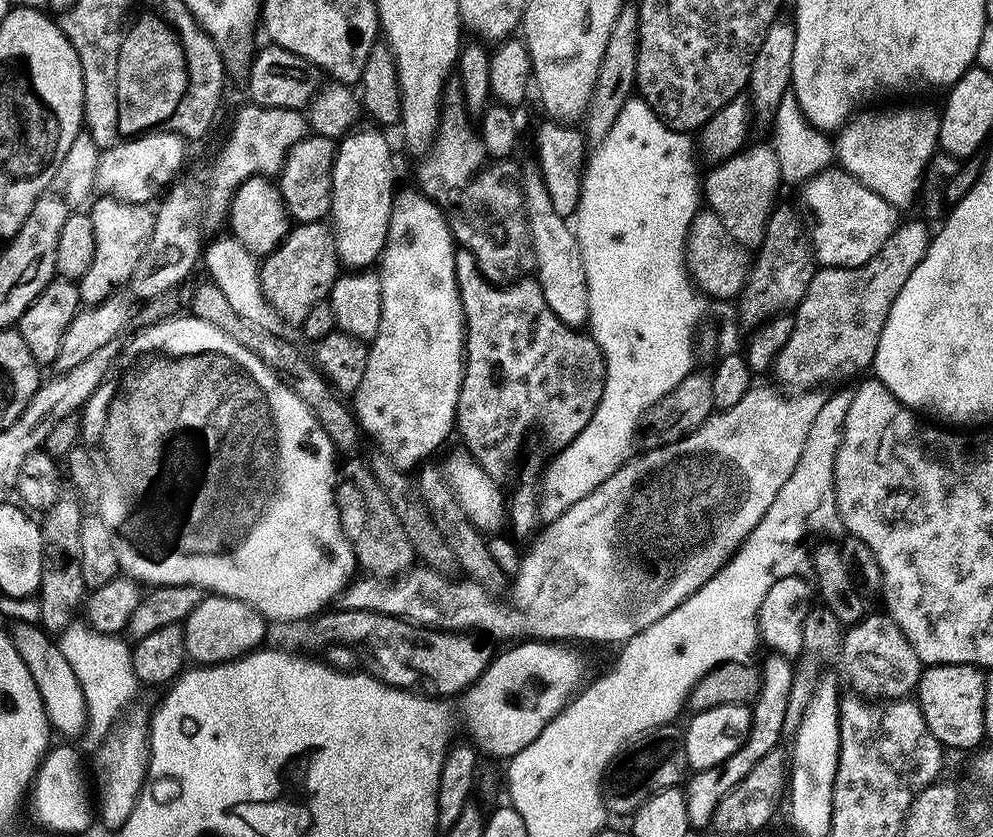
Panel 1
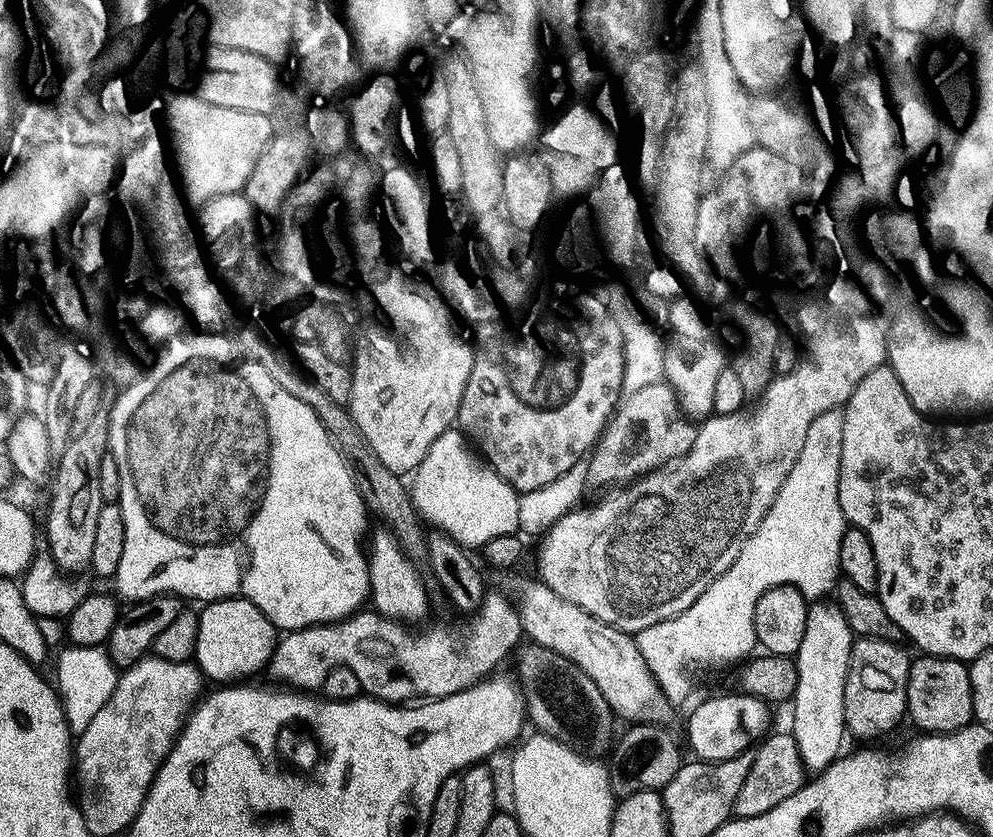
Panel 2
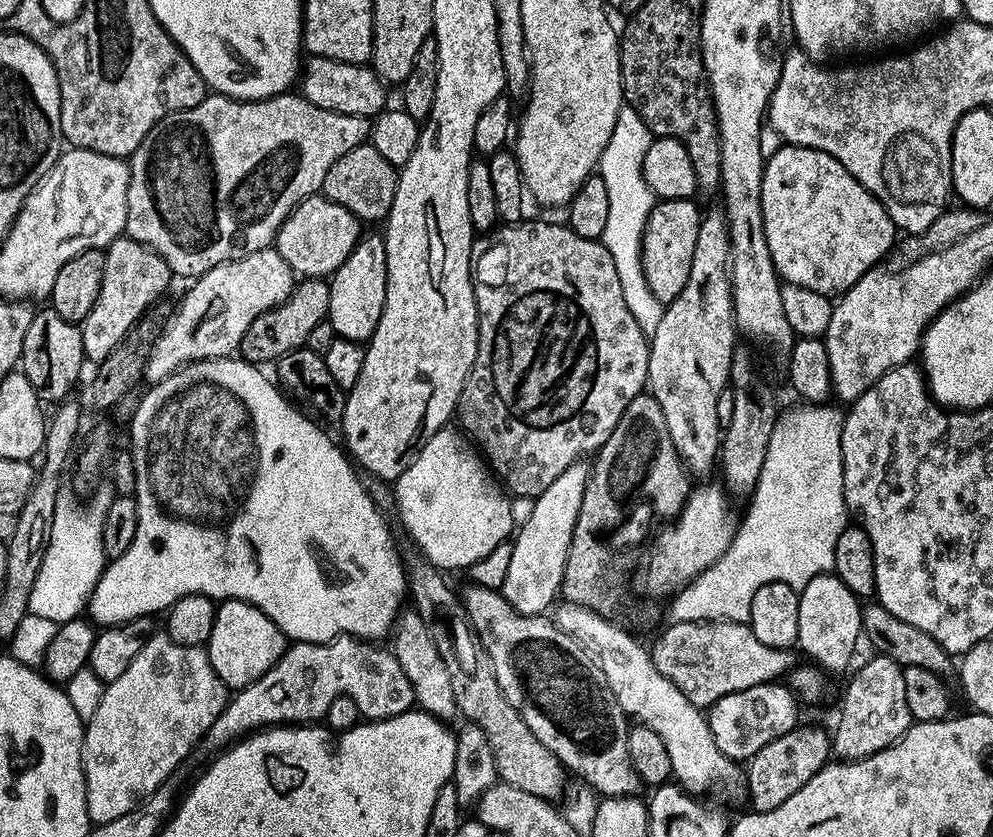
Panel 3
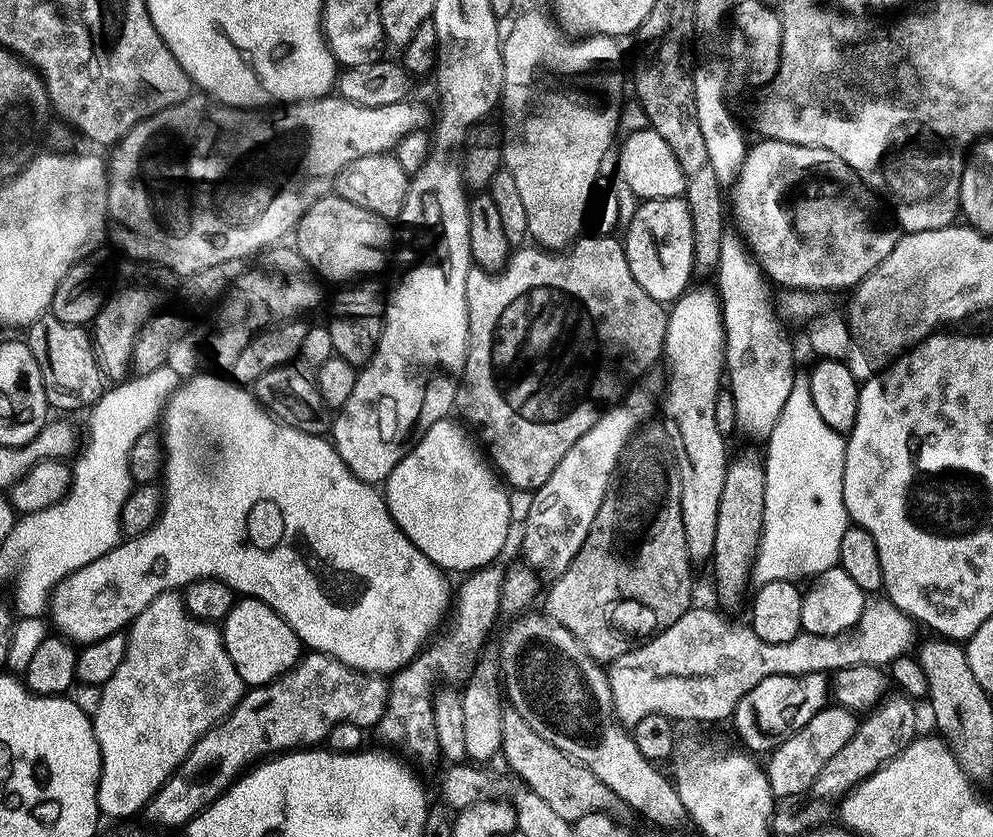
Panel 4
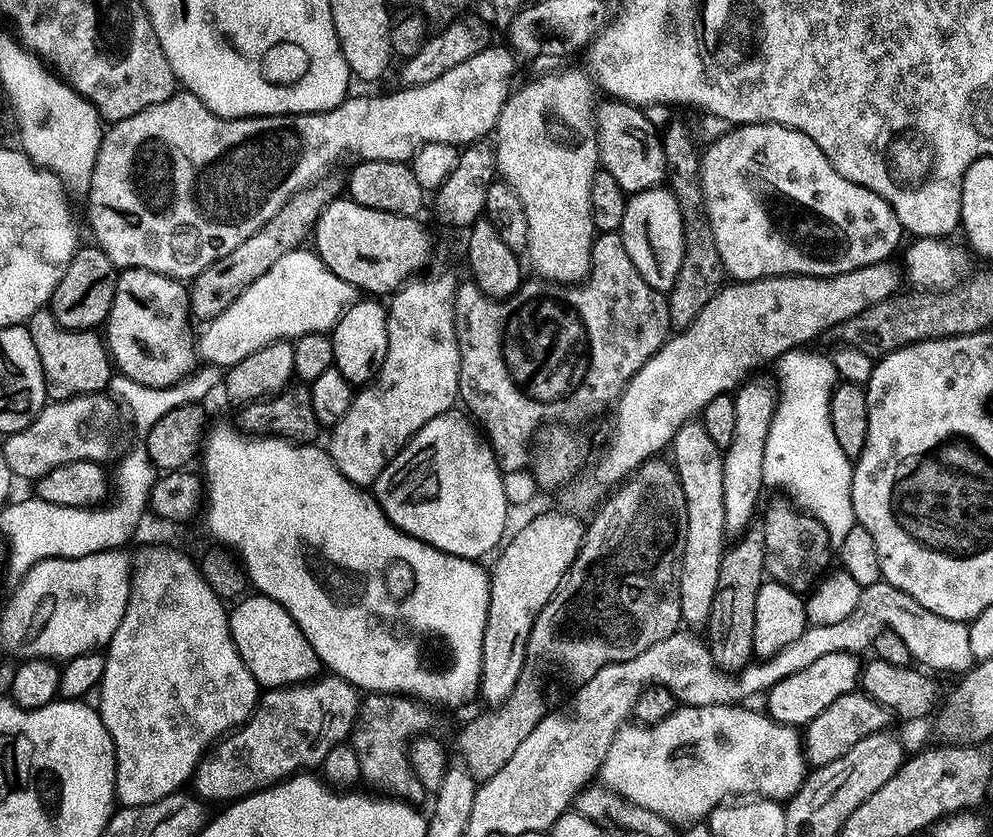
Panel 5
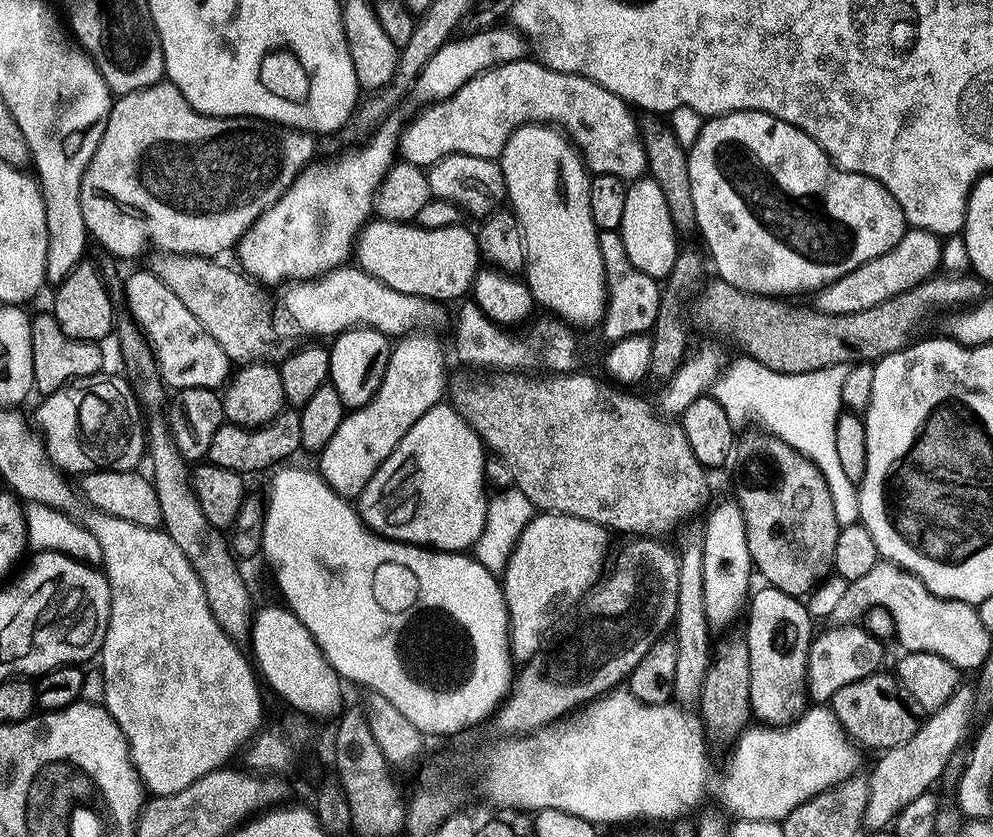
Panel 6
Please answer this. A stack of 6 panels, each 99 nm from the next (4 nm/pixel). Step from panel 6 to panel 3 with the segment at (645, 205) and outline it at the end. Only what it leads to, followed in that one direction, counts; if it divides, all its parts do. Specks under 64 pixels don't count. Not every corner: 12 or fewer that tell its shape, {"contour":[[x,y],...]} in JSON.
{"contour":[[660,200],[640,243],[647,289],[678,298],[690,278],[701,209]]}

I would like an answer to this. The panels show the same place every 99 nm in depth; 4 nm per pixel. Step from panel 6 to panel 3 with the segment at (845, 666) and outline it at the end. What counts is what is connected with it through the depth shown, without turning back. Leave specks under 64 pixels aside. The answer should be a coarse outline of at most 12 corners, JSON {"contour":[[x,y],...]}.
{"contour":[[783,683],[726,694],[706,715],[718,750],[747,762],[797,727]]}

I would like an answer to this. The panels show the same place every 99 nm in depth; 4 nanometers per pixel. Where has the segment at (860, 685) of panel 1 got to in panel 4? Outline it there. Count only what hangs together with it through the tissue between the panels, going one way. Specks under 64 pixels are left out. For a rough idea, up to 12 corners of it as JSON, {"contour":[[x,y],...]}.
{"contour":[[884,699],[810,789],[839,801],[918,732],[917,705]]}

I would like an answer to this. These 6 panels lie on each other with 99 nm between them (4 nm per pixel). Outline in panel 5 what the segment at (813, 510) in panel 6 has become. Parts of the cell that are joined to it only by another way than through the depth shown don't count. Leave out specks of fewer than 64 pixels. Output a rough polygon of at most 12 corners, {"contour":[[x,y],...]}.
{"contour":[[791,503],[764,512],[764,571],[804,594],[834,545]]}

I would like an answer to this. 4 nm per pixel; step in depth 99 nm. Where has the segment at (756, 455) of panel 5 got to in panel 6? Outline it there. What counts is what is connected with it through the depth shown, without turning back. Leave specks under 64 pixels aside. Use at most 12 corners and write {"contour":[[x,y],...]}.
{"contour":[[728,498],[704,524],[702,590],[713,629],[745,611],[754,565]]}

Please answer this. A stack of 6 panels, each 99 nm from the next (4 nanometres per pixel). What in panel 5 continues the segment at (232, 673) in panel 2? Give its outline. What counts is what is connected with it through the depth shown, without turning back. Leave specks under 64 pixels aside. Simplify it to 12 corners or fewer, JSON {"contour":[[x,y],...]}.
{"contour":[[268,596],[228,613],[236,653],[261,689],[311,682],[322,665]]}

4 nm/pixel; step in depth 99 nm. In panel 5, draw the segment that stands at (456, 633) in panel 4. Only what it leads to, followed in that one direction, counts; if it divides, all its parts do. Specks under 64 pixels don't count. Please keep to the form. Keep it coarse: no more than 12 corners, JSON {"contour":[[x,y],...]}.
{"contour":[[369,693],[348,743],[361,781],[420,806],[409,743],[436,722],[426,704]]}

